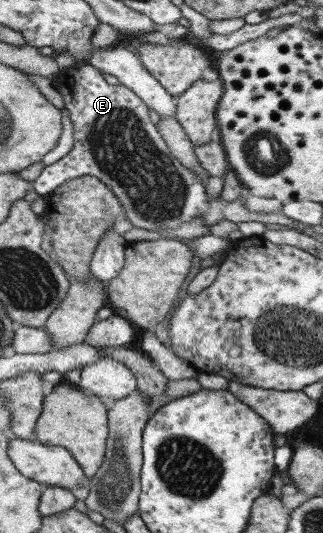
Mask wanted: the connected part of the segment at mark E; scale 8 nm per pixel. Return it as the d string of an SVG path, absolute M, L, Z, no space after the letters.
M75 62L75 64L71 65L70 67L59 71L55 76L53 76L52 81L63 100L62 108L65 108L65 112L69 114L69 120L71 121L71 126L73 126L73 142L71 149L69 150L69 152L67 152L67 154L65 154L56 162L44 166L41 169L41 173L39 174L39 176L34 178L33 189L35 190L35 193L37 193L37 195L47 196L53 194L55 190L61 187L61 185L65 184L67 180L73 180L77 177L88 175L98 178L98 180L101 181L101 183L105 185L105 187L107 187L107 189L109 189L111 193L113 193L113 196L116 196L117 201L119 201L119 205L122 207L122 213L124 214L123 218L128 220L130 224L132 224L132 226L134 226L135 228L144 228L145 230L158 230L158 228L179 228L179 226L181 226L184 222L189 222L192 219L195 219L195 217L201 217L201 219L203 219L202 222L204 222L204 224L209 227L213 226L213 224L217 224L217 222L222 220L234 222L235 224L237 224L238 222L263 222L265 224L279 224L279 226L290 226L291 228L297 229L306 227L300 222L289 220L289 218L287 218L287 216L284 216L282 213L261 214L261 212L259 212L259 214L255 214L255 212L247 212L247 208L245 208L245 206L243 206L243 204L241 204L239 200L233 200L233 202L223 202L223 200L219 198L219 194L215 195L215 198L207 198L207 195L205 195L205 187L203 186L203 184L201 184L201 180L199 180L199 177L195 176L193 172L189 172L189 169L186 169L177 159L175 159L173 157L173 154L171 154L171 151L167 148L167 145L164 143L162 136L156 131L154 124L152 124L151 120L149 119L149 115L147 115L146 104L140 98L137 98L137 95L132 90L125 88L123 85L107 84L107 82L103 79L102 74L96 68L93 68L93 66L91 66L89 63Z

